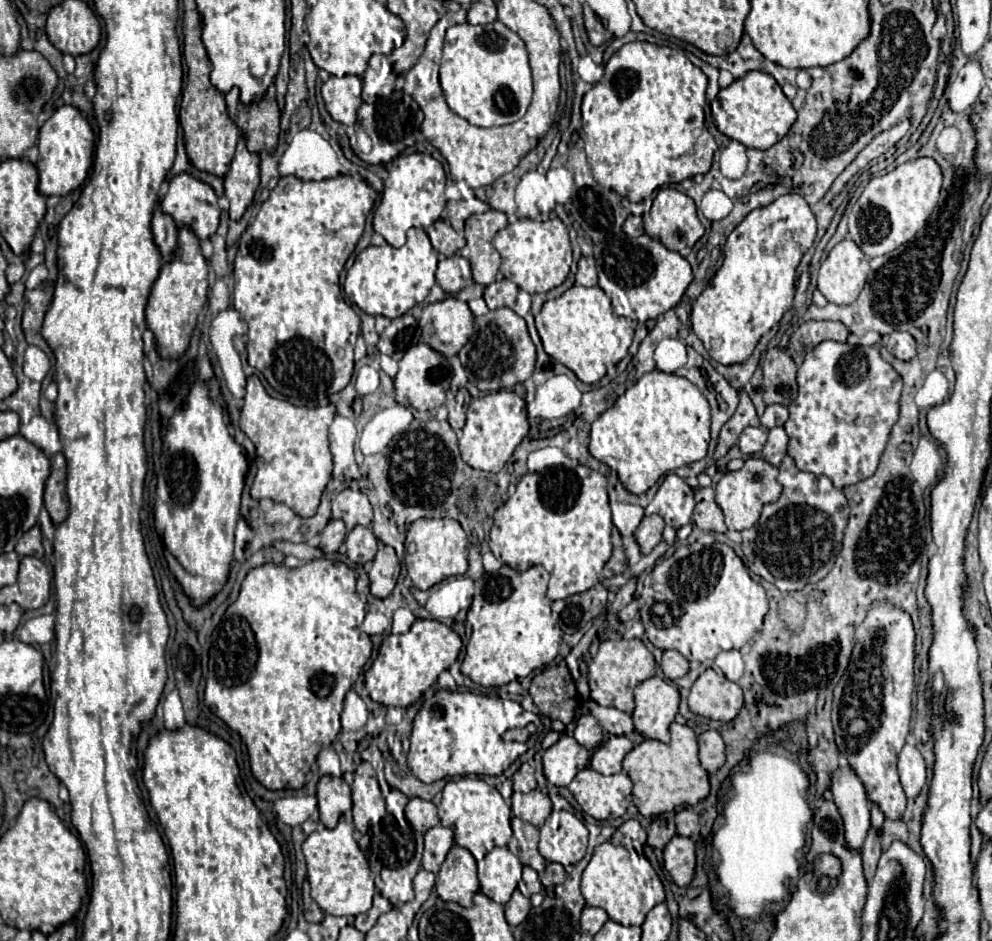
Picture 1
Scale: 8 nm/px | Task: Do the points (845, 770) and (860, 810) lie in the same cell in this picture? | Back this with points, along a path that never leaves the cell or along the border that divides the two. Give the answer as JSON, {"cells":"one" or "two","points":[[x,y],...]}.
{"cells":"one","points":[[850,792]]}

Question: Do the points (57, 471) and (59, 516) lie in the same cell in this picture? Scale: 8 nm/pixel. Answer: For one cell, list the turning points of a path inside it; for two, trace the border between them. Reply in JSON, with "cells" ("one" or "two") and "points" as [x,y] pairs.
{"cells":"one","points":[[57,494]]}

